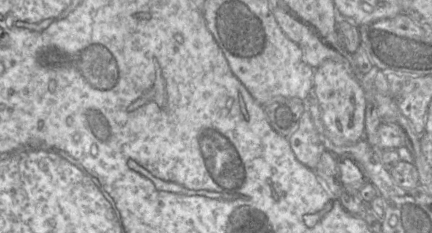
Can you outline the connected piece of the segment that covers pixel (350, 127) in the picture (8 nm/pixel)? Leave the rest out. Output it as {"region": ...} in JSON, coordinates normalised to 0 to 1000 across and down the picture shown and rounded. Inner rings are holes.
{"region":[[[755,258],[729,296],[722,416],[743,468],[757,584],[780,627],[824,614],[845,584],[847,399],[803,270]]]}

